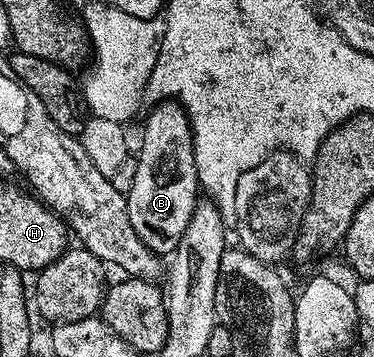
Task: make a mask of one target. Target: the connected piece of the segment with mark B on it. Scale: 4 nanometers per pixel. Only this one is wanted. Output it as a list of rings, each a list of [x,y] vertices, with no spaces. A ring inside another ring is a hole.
[[[160,102],[150,111],[143,124],[143,145],[137,154],[136,181],[126,194],[127,209],[129,222],[133,222],[133,230],[137,230],[137,238],[141,238],[149,250],[171,254],[181,242],[196,204],[200,203],[201,177],[195,165],[187,111],[177,102]]]

